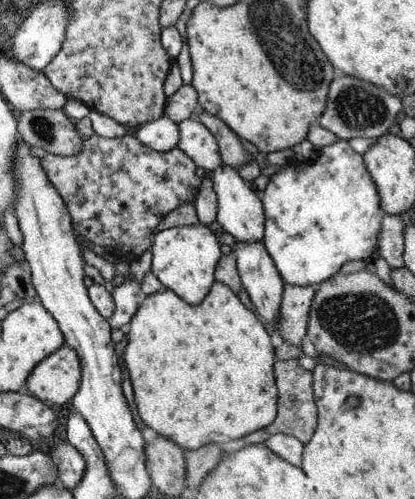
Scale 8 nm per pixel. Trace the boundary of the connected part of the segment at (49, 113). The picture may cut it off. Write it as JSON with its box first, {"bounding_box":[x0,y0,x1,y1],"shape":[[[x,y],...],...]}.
{"bounding_box":[17,109,84,157],"shape":[[[63,109],[20,111],[17,120],[19,136],[29,146],[37,146],[62,157],[75,156],[84,147],[84,139],[76,123]]]}

